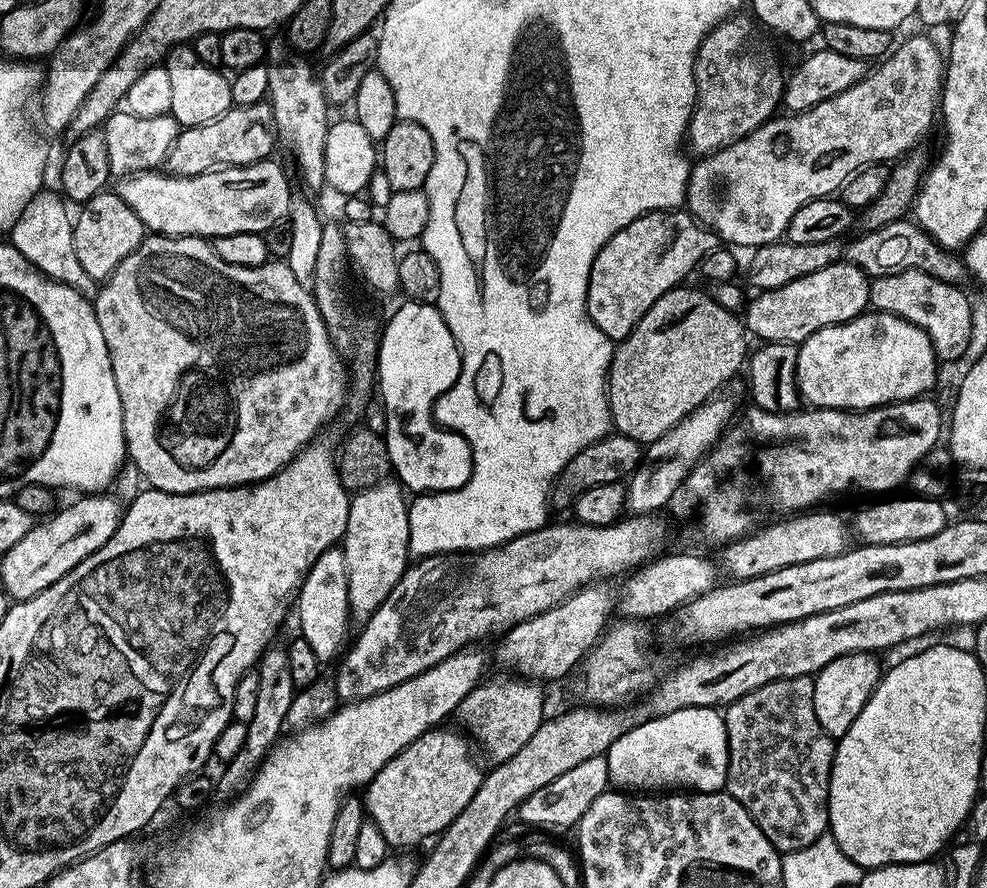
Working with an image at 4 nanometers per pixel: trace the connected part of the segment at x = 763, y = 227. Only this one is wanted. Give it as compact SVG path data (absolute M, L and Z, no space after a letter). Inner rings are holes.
M912 36L898 48L879 61L876 67L880 68L873 67L868 75L850 86L850 90L806 112L784 114L781 120L770 119L749 136L709 156L699 157L688 174L686 208L690 215L720 237L725 245L737 244L740 248L755 250L763 244L777 243L787 233L790 218L794 218L806 202L831 197L868 165L896 162L915 149L927 134L932 119L937 119L946 56L928 36Z

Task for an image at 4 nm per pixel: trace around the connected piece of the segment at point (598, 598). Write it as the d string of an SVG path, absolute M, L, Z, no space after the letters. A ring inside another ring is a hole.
M604 582L586 584L567 596L561 604L507 629L502 636L504 641L496 652L504 667L501 669L537 682L560 680L564 675L567 677L609 627L608 615L614 612L614 592L606 585Z

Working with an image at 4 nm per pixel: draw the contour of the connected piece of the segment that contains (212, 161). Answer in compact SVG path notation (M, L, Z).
M261 102L254 106L232 107L214 122L206 122L206 126L190 126L181 128L174 146L166 161L166 168L173 176L197 176L214 172L217 168L240 168L244 164L254 164L257 160L267 160L273 155L272 147L278 144L276 119L272 113L271 103Z

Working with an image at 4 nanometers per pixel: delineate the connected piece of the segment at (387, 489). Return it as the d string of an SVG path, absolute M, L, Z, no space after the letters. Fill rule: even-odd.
M385 478L351 497L342 547L348 579L348 610L353 621L363 626L387 600L410 565L409 501L396 478Z

